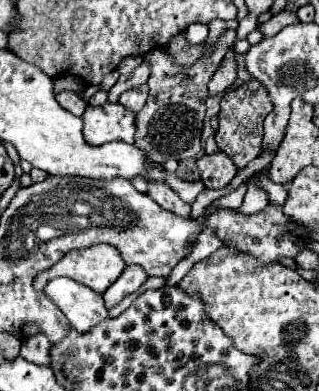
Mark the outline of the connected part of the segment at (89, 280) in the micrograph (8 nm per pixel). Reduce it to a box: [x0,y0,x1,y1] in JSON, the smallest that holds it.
[33,244,124,294]

